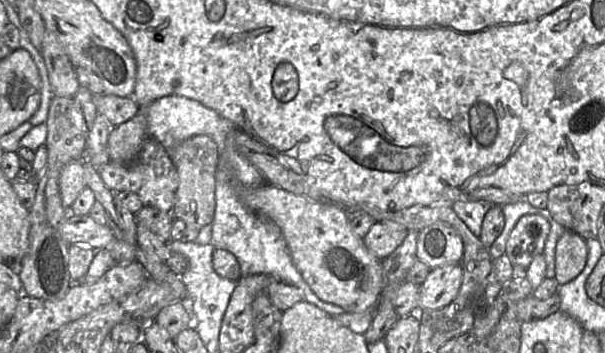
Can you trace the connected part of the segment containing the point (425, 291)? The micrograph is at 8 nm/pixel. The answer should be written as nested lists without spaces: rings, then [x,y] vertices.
[[[461,263],[431,269],[425,281],[420,285],[418,311],[440,309],[450,304],[460,290],[462,278]]]

